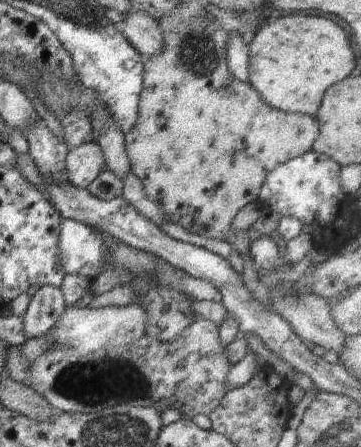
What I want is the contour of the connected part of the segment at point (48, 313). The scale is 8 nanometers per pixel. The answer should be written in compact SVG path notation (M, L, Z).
M47 285L39 288L31 297L27 313L23 316L25 338L46 335L63 317L66 307L60 288Z

